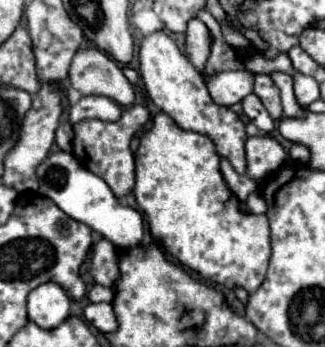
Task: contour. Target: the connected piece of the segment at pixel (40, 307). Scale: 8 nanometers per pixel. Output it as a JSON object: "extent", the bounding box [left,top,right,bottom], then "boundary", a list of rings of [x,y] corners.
{"extent":[28,281,70,329],"boundary":[[[54,281],[38,285],[28,295],[28,319],[42,329],[60,325],[70,311],[70,299],[64,287]]]}

